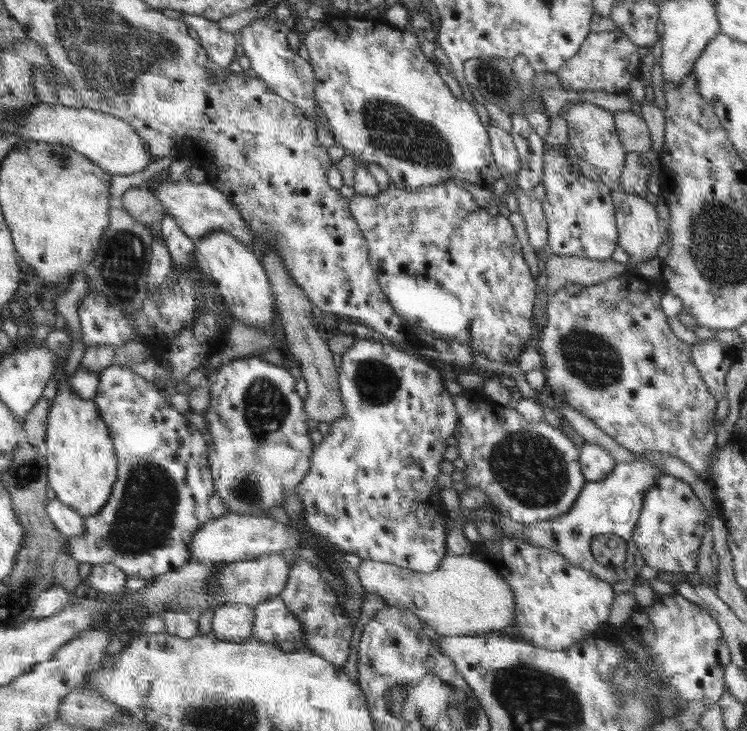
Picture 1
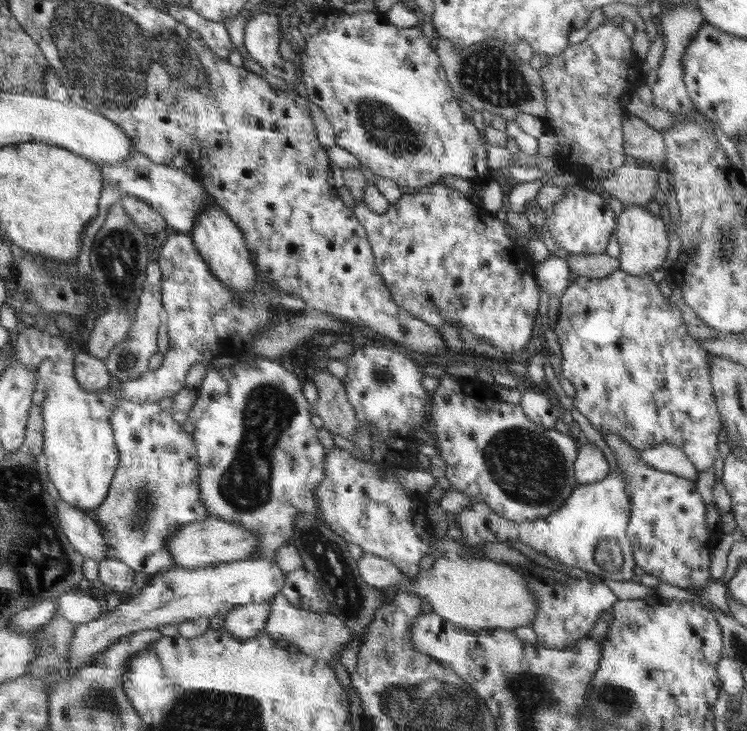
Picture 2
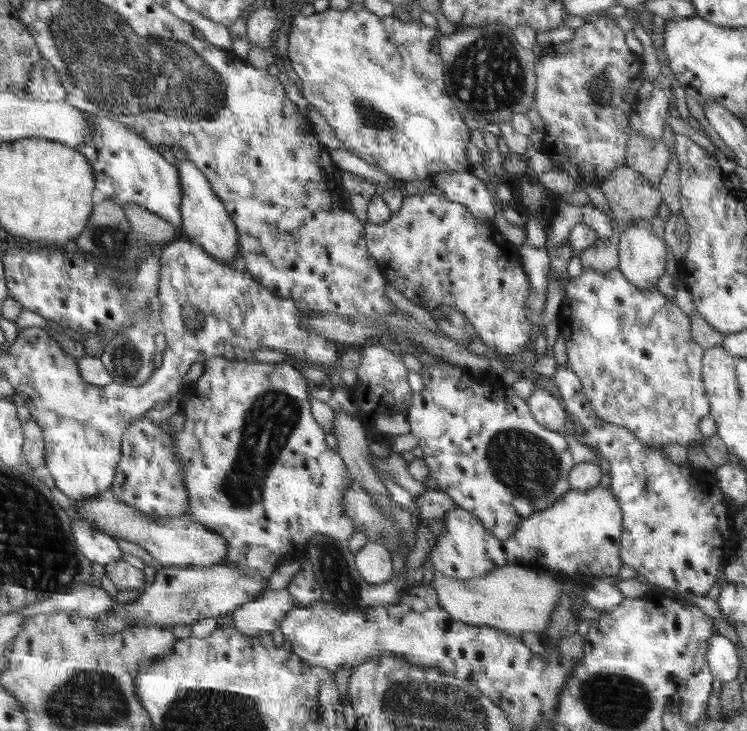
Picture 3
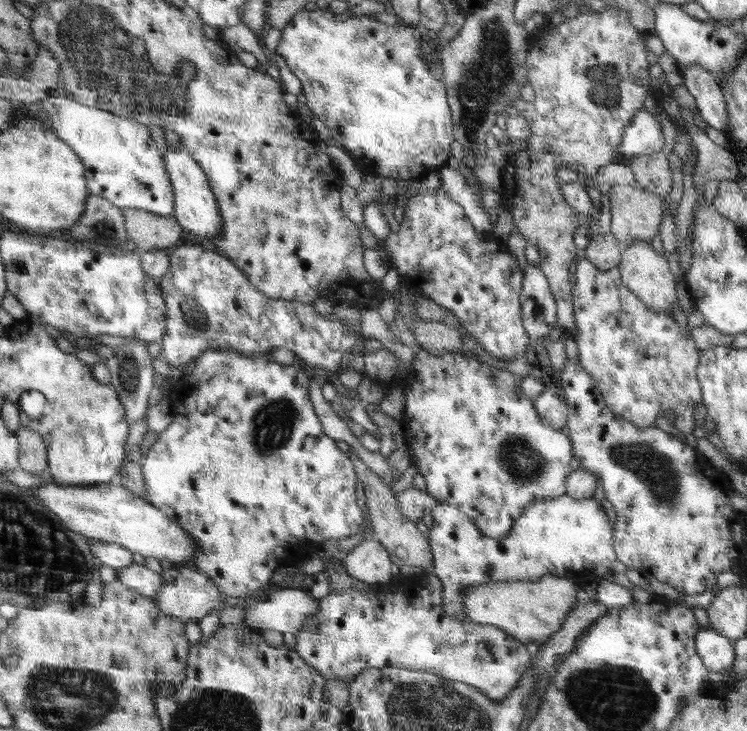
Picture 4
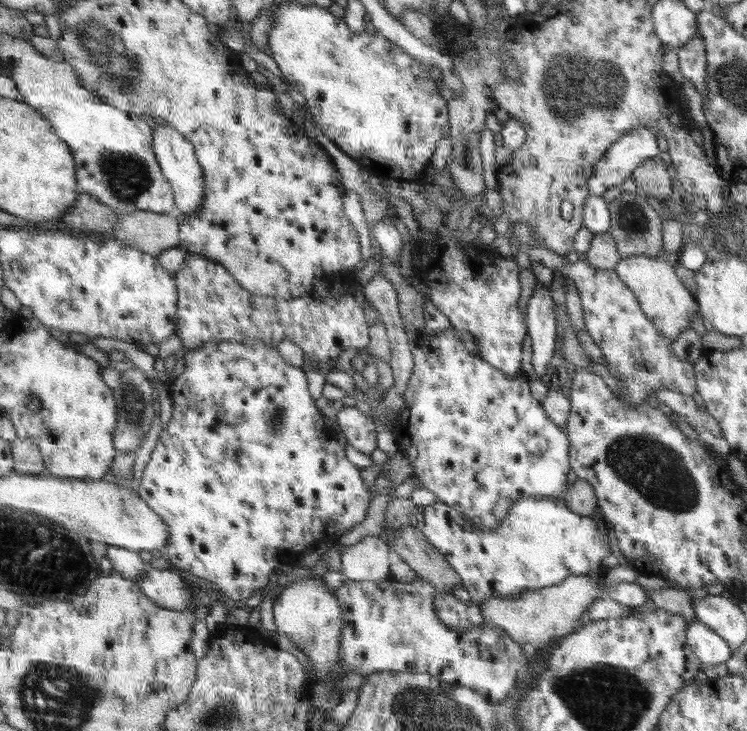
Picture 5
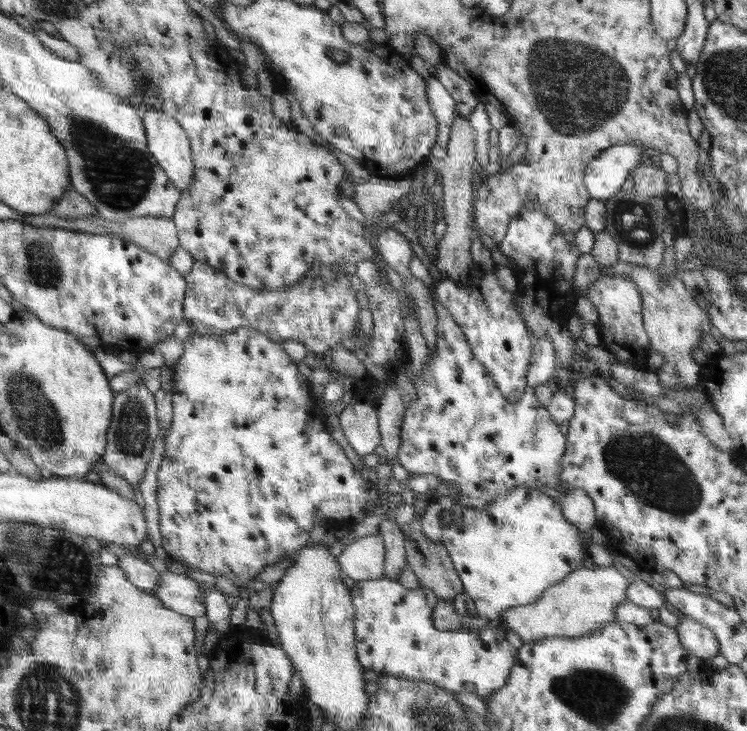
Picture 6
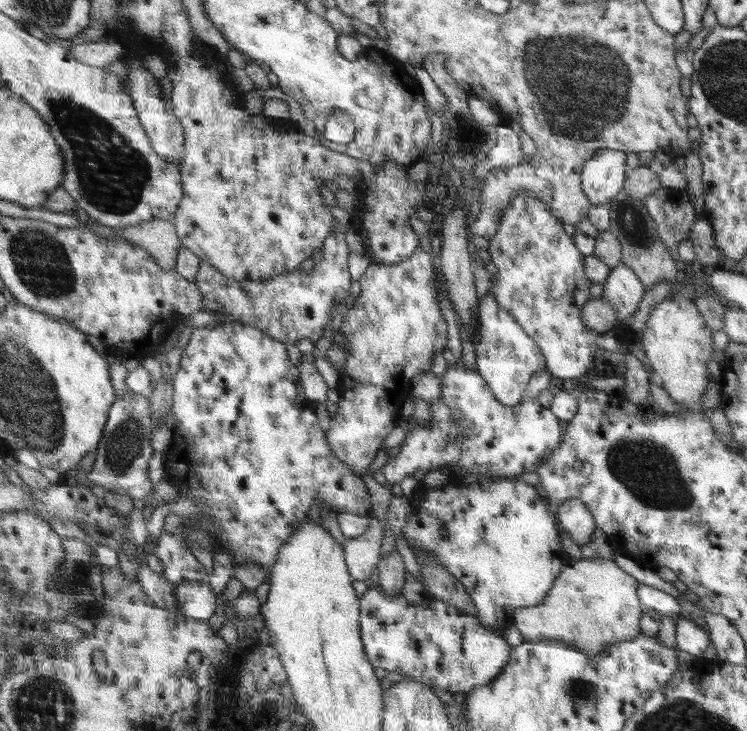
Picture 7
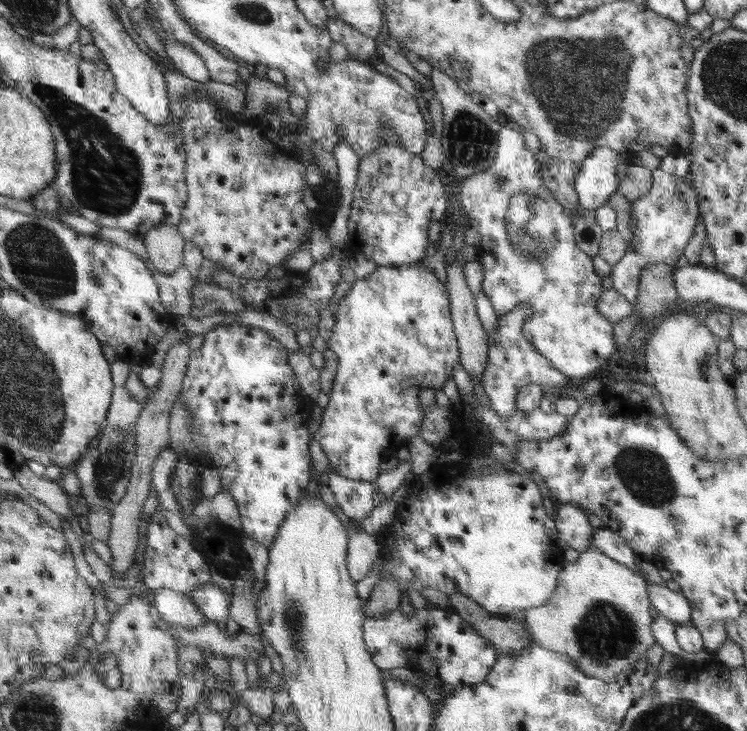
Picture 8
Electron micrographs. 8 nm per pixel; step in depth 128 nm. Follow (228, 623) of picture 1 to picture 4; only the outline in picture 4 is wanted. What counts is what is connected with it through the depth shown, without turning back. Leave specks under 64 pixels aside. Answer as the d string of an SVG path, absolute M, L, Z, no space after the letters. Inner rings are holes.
M278 590L268 594L265 602L259 602L244 612L244 623L262 630L270 628L278 632L296 635L306 625L309 616L319 610L318 600L300 590Z

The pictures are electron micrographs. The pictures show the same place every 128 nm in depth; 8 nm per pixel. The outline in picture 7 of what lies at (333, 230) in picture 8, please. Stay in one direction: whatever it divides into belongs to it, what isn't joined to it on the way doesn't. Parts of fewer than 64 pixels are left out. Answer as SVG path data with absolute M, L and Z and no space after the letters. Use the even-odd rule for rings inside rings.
M337 222L336 227L337 234L329 235L324 243L323 259L307 272L292 270L292 272L278 274L278 276L268 278L262 282L258 281L255 285L247 285L245 282L234 280L234 278L230 280L215 266L201 262L193 282L195 286L199 287L200 296L204 298L202 311L224 314L224 320L221 323L238 322L259 327L260 330L264 331L264 334L271 335L278 342L288 343L290 346L296 345L302 338L313 343L318 342L326 324L330 322L330 312L332 312L332 306L334 306L334 298L338 298L338 300L348 298L350 282L352 282L350 274L348 274L348 262L346 262L348 252L350 252L348 246L346 246L346 240L344 240L346 230L339 222Z

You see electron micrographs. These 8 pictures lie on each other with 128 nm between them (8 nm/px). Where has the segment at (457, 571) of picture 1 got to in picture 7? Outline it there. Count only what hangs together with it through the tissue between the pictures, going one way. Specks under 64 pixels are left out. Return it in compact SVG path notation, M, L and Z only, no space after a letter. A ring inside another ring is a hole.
M372 516L368 529L360 536L343 543L347 570L352 580L365 581L376 574L380 562L380 548L384 538L384 525ZM597 555L573 559L542 604L516 610L508 620L526 641L562 642L588 655L600 655L609 644L625 642L642 634L639 584L612 560Z

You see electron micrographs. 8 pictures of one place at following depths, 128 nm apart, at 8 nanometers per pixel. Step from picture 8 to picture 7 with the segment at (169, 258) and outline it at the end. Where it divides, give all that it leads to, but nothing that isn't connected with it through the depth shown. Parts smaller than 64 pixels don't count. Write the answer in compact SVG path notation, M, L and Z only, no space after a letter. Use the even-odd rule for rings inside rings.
M167 220L144 221L137 226L126 226L125 228L109 228L121 239L136 244L147 250L156 258L156 262L164 270L176 268L176 259L179 256L180 240L176 236L174 224Z

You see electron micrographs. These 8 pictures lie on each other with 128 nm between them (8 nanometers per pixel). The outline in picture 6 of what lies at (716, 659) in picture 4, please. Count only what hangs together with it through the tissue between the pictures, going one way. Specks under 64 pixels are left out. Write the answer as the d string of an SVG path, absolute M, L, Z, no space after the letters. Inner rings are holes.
M683 616L675 628L683 647L701 659L714 658L720 654L720 646L711 630L690 618Z

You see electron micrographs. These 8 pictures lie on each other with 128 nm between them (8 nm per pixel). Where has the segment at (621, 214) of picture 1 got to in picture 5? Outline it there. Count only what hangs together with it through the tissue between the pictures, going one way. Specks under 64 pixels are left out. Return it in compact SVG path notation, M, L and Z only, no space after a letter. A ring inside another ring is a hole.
M644 254L628 256L620 260L615 270L635 293L644 313L648 313L648 318L655 323L660 335L668 339L677 338L686 327L690 327L691 319L698 316L698 304L694 302L692 294L682 286L682 279L674 274L674 266L670 266L667 260L662 262Z

